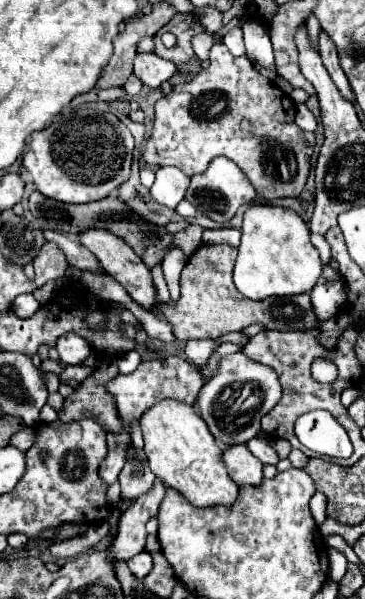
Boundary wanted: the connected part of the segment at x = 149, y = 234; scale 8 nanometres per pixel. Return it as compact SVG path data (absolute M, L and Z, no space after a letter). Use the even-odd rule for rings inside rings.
M35 191L29 199L29 209L35 217L45 217L43 225L47 225L47 229L55 229L55 231L63 231L63 233L75 233L75 235L79 235L87 229L107 229L107 231L111 231L113 235L121 237L139 255L139 259L147 265L147 269L153 269L155 265L159 265L173 247L179 247L185 253L185 259L189 259L201 247L203 229L199 225L189 225L189 229L185 229L183 233L171 235L165 227L151 225L149 221L145 221L143 217L133 213L127 207L127 203L123 203L121 199L117 199L113 195L105 197L103 201L95 201L95 203L65 205L65 203L47 199L47 197L43 197ZM187 231L189 231L189 239L187 239Z

